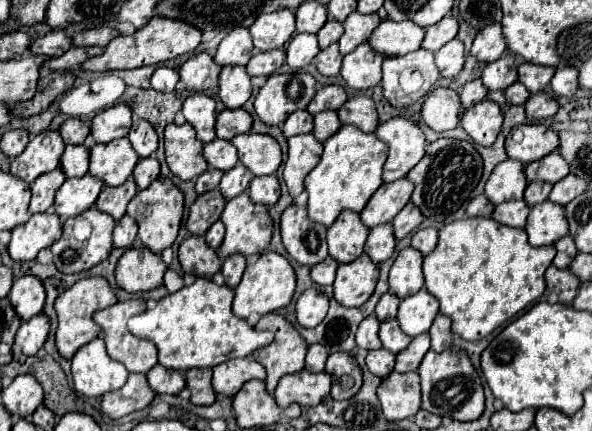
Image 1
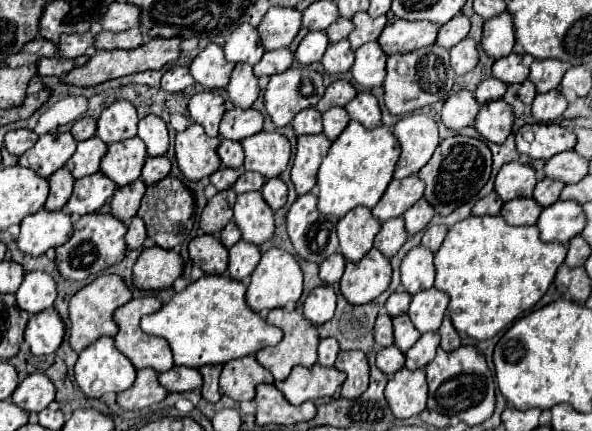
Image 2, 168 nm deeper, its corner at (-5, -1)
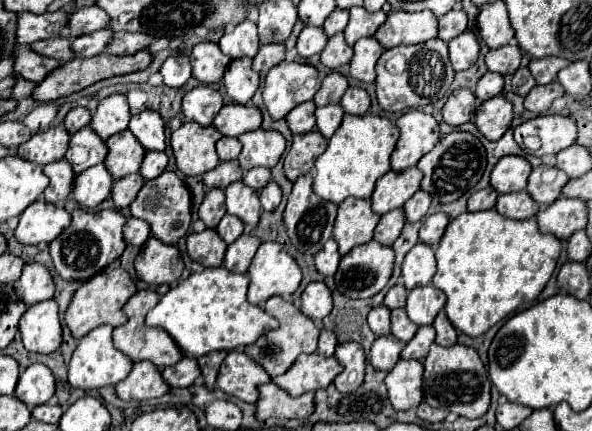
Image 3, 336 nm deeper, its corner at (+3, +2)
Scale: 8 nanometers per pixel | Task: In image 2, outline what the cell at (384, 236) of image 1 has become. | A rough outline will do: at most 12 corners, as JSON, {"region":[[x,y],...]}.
{"region":[[403,217],[381,225],[373,247],[385,257],[393,257],[407,233]]}

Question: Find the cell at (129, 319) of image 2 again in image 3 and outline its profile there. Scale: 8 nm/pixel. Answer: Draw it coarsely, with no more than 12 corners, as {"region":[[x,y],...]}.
{"region":[[139,290],[125,304],[127,324],[113,330],[115,346],[133,362],[165,368],[183,352],[165,330],[145,324],[159,302]]}

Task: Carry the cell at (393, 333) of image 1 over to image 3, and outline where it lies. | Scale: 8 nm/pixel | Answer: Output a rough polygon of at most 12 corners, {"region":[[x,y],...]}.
{"region":[[403,308],[391,312],[391,334],[409,342],[415,326]]}

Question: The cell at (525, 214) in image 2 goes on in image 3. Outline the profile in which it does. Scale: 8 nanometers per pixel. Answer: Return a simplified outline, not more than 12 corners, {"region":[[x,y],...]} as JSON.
{"region":[[525,190],[499,196],[495,208],[507,218],[527,220],[539,204]]}

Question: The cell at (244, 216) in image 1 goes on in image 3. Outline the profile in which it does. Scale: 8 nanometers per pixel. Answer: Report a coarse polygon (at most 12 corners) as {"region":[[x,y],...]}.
{"region":[[243,182],[225,188],[227,212],[249,228],[259,222],[259,194]]}

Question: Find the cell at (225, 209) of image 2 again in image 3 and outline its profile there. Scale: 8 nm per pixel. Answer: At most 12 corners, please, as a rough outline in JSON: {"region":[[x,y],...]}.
{"region":[[211,188],[199,208],[207,228],[225,216],[225,192]]}

